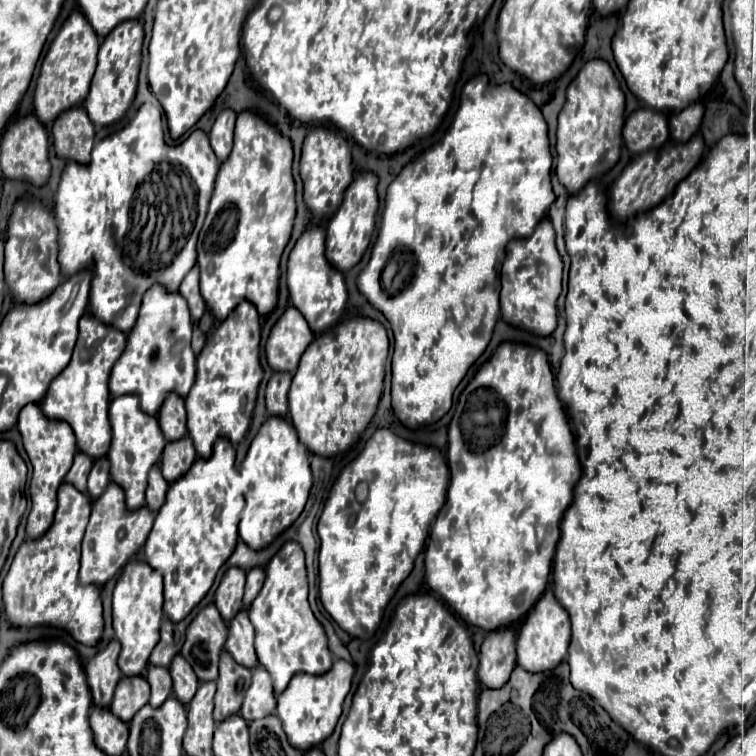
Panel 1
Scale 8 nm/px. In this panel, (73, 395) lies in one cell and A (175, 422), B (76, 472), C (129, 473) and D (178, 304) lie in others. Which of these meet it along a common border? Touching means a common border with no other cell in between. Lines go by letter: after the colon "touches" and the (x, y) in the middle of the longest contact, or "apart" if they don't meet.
A: apart
B: touches (86, 453)
C: touches (110, 427)
D: touches (113, 366)

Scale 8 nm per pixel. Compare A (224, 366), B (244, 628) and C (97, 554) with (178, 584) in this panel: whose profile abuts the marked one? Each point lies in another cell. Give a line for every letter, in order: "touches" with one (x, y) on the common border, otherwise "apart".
A: touches (214, 443)
B: apart
C: touches (149, 531)

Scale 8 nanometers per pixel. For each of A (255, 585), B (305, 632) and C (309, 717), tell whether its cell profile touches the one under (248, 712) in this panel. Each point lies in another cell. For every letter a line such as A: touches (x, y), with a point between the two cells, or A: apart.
A: apart
B: touches (271, 678)
C: touches (276, 704)

